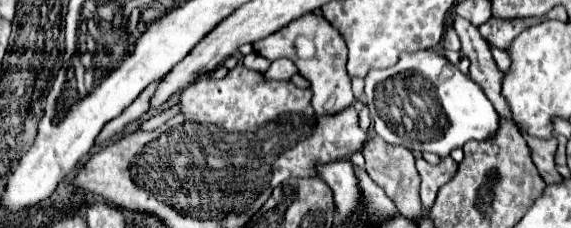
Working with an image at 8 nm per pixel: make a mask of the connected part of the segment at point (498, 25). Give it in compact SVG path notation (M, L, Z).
M488 19L480 29L480 35L496 49L508 51L512 39L516 39L526 27L536 25L538 19L510 19L510 21L502 21L502 19Z

